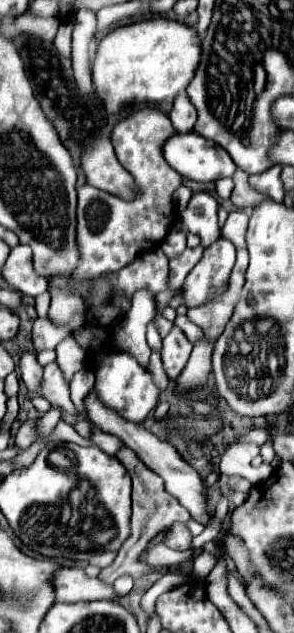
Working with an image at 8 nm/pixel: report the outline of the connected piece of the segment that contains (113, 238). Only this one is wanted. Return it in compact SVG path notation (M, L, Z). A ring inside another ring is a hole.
M156 108L134 110L128 118L120 120L112 130L112 146L120 164L132 174L138 192L134 200L120 200L90 184L78 188L78 244L80 264L66 276L74 280L98 278L128 266L142 252L160 246L176 222L172 196L182 184L182 178L162 158L162 144L176 134L168 116Z

